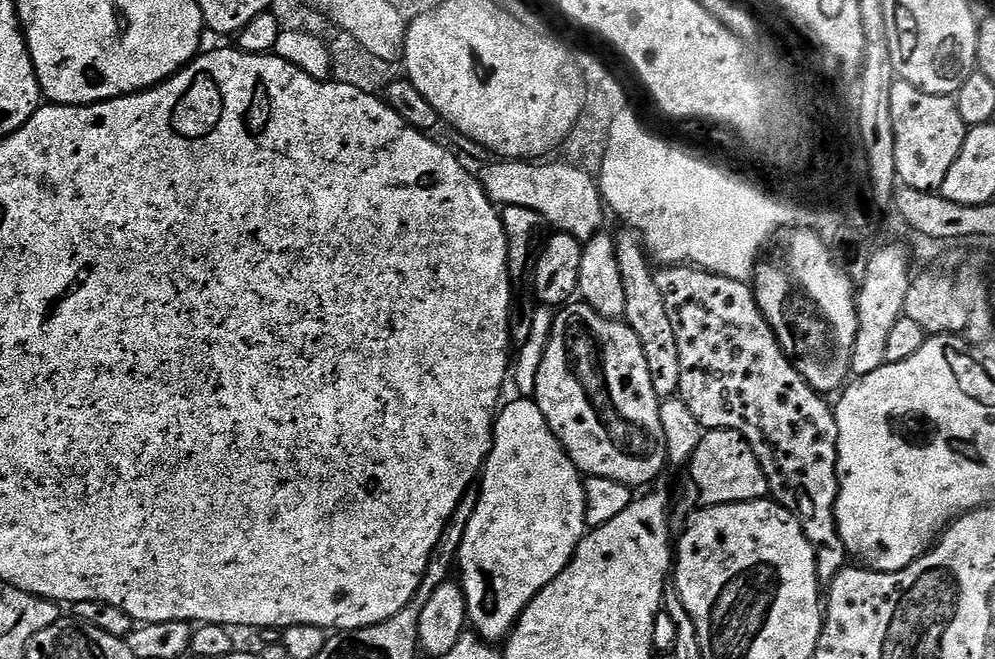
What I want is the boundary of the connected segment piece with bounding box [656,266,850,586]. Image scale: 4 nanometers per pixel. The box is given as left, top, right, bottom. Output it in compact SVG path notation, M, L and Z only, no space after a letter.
M664 266L656 272L658 290L662 290L662 298L666 302L666 314L670 317L670 322L674 322L674 338L678 338L678 358L682 358L682 382L680 383L679 399L684 401L686 406L690 406L690 414L698 418L701 429L711 430L714 428L725 428L740 432L742 438L754 450L762 470L766 474L766 482L771 499L782 505L786 510L790 510L798 518L806 538L816 555L816 573L821 585L828 586L836 579L841 570L849 563L850 557L844 543L840 537L840 531L836 529L836 495L840 492L840 483L836 481L836 447L838 446L838 426L836 425L836 413L831 403L827 404L825 397L819 392L815 392L798 374L798 370L790 362L790 358L782 350L770 322L762 314L762 310L756 301L756 293L743 280L726 278L717 272L708 272L704 268L694 268L691 266Z

